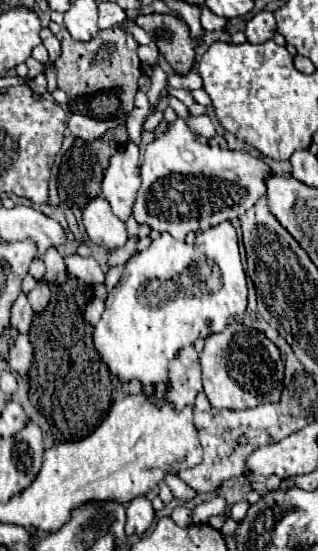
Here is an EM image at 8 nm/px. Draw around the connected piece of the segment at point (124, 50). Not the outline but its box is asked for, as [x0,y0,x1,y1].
[53,27,141,111]

